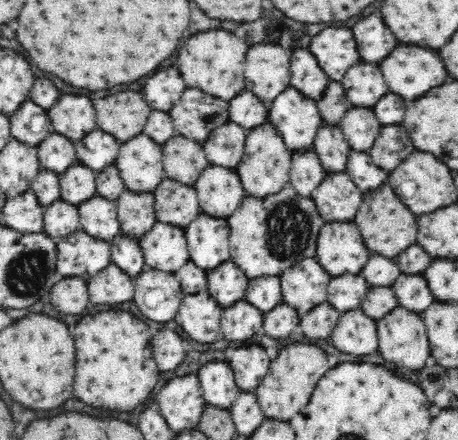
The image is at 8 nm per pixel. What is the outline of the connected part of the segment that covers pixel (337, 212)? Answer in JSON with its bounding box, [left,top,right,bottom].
[312,172,363,223]

